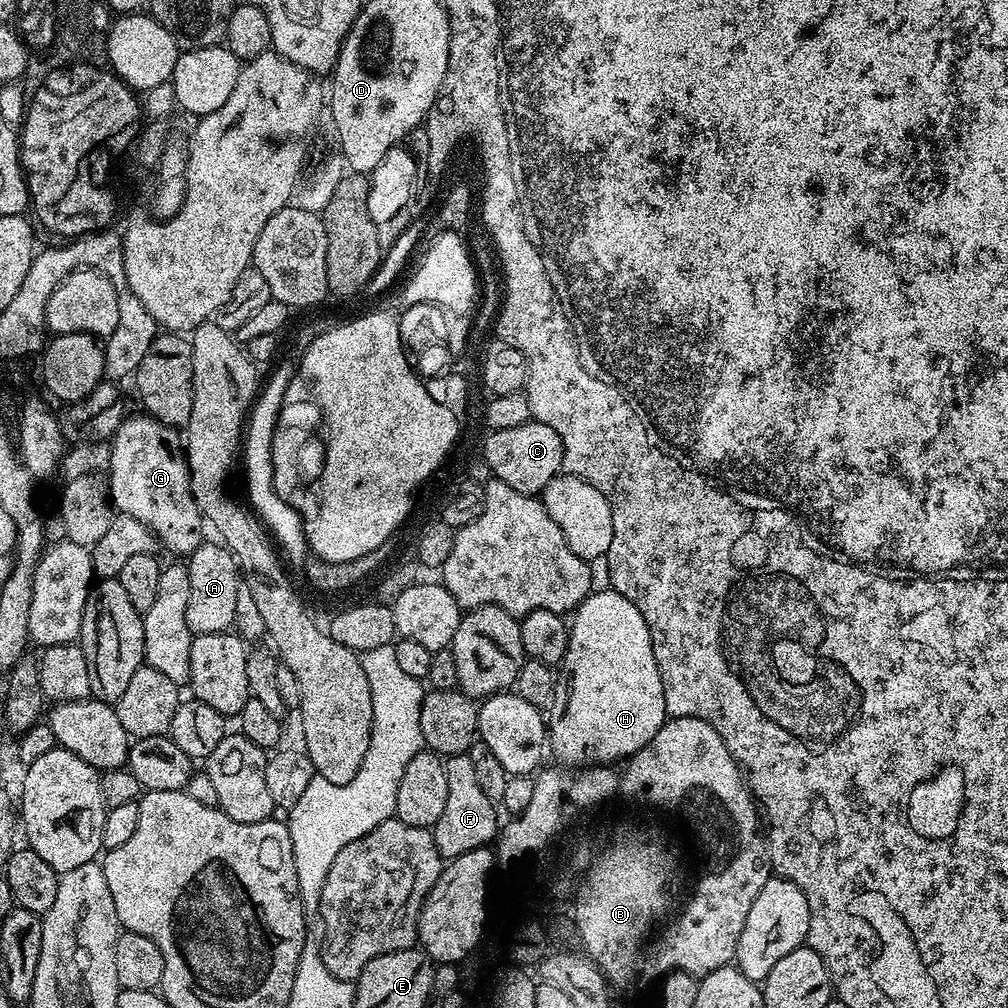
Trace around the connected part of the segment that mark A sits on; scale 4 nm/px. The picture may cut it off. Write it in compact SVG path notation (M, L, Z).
M223 543L200 545L187 557L190 574L190 602L186 606L186 626L193 636L227 632L236 623L234 605L238 599L238 586L242 582L242 573L232 551Z

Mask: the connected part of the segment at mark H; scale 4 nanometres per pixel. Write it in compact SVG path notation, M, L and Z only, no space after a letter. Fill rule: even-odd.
M611 590L593 591L574 610L568 630L566 654L558 665L552 702L546 712L546 740L550 745L551 755L553 752L560 759L557 761L564 766L606 766L611 762L616 762L612 760L621 759L620 761L623 761L625 758L633 756L638 750L642 750L642 746L646 746L646 742L650 742L654 738L654 734L658 734L658 730L667 719L669 719L669 714L666 710L666 698L662 690L662 674L658 670L658 662L654 658L654 650L650 642L650 630L642 618L638 606L633 600L617 592Z

